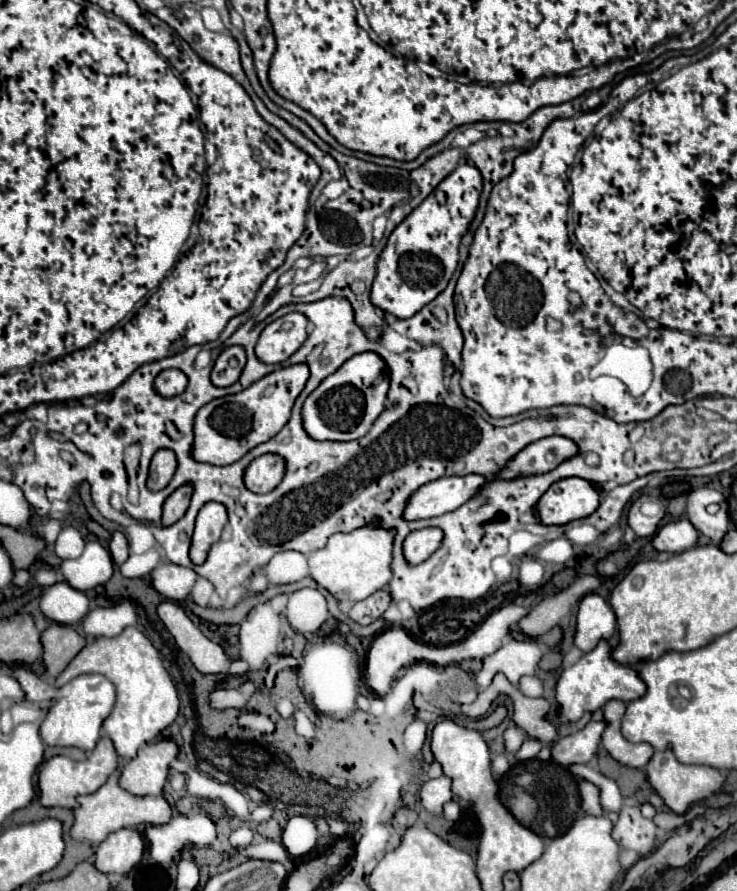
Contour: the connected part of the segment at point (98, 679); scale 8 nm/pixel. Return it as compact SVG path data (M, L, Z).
M79 675L67 685L57 689L55 703L41 723L41 739L45 745L77 747L83 751L93 751L101 737L101 725L115 705L115 687L103 675Z

